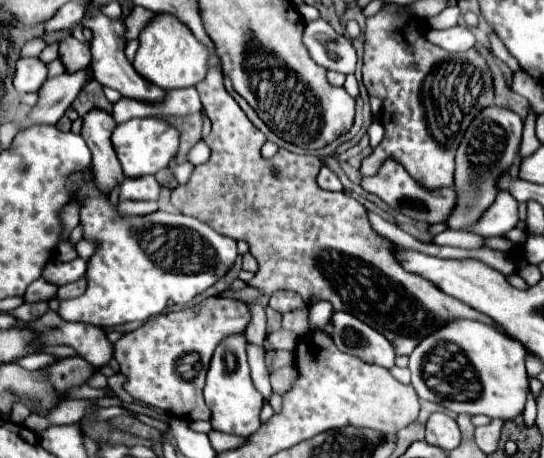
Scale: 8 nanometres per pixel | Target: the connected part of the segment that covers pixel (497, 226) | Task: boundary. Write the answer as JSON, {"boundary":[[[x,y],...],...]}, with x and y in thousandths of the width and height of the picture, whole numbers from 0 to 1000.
{"boundary":[[[917,421],[910,443],[884,469],[881,491],[866,491],[862,509],[884,513],[884,517],[906,517],[925,513],[939,504],[950,491],[950,439],[936,430],[936,421]]]}

